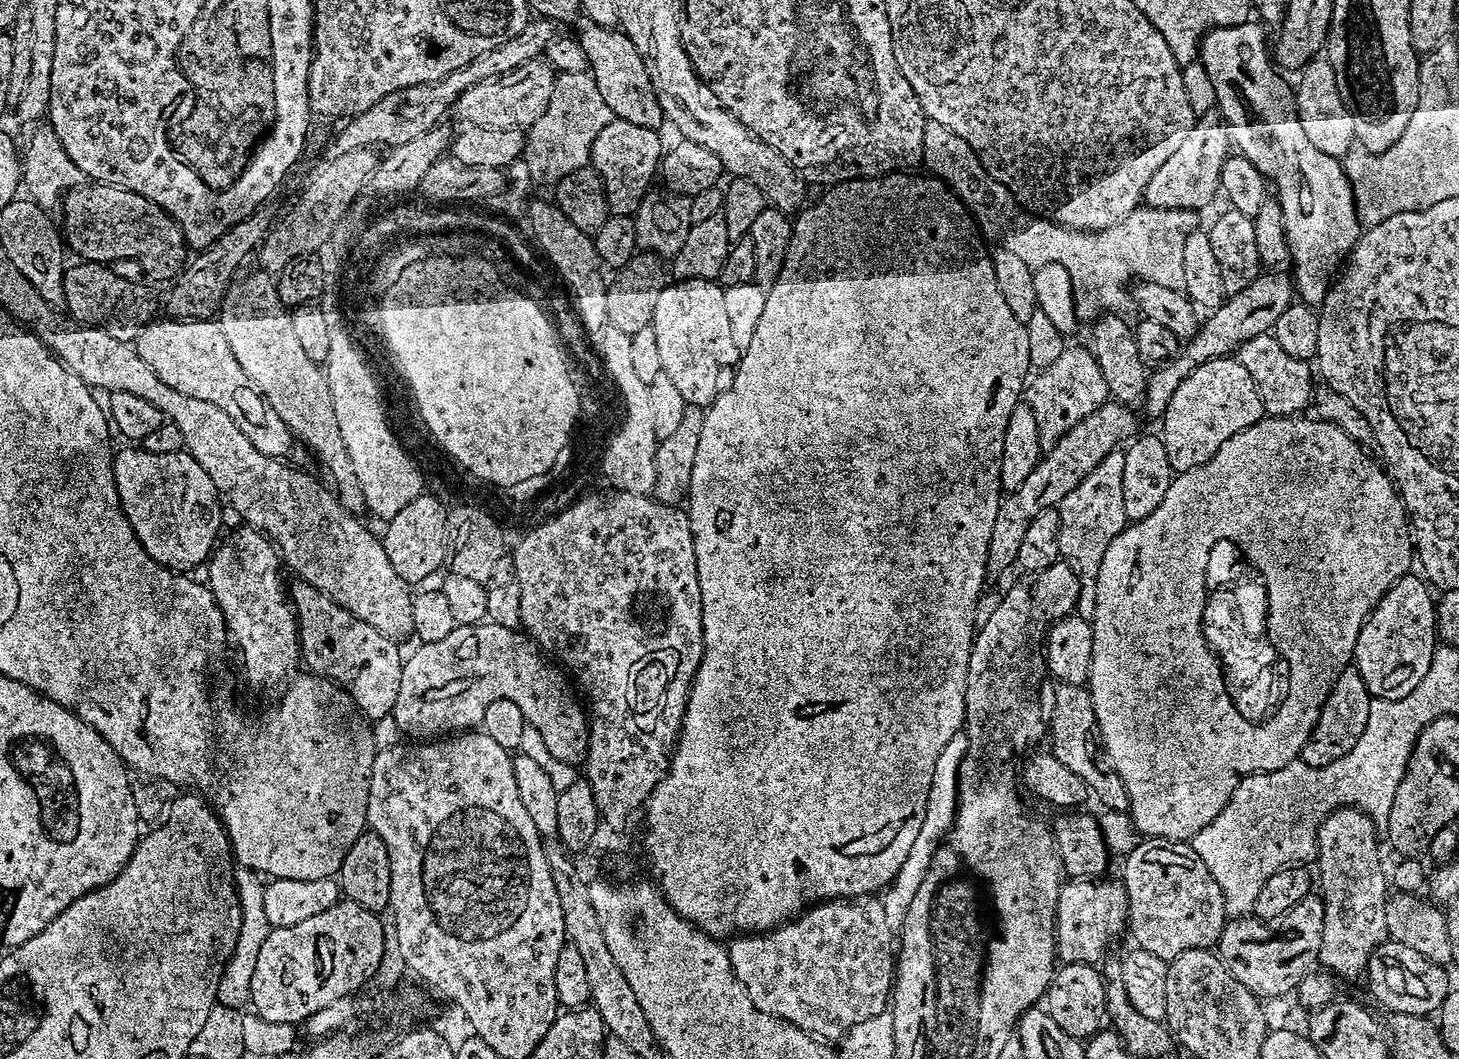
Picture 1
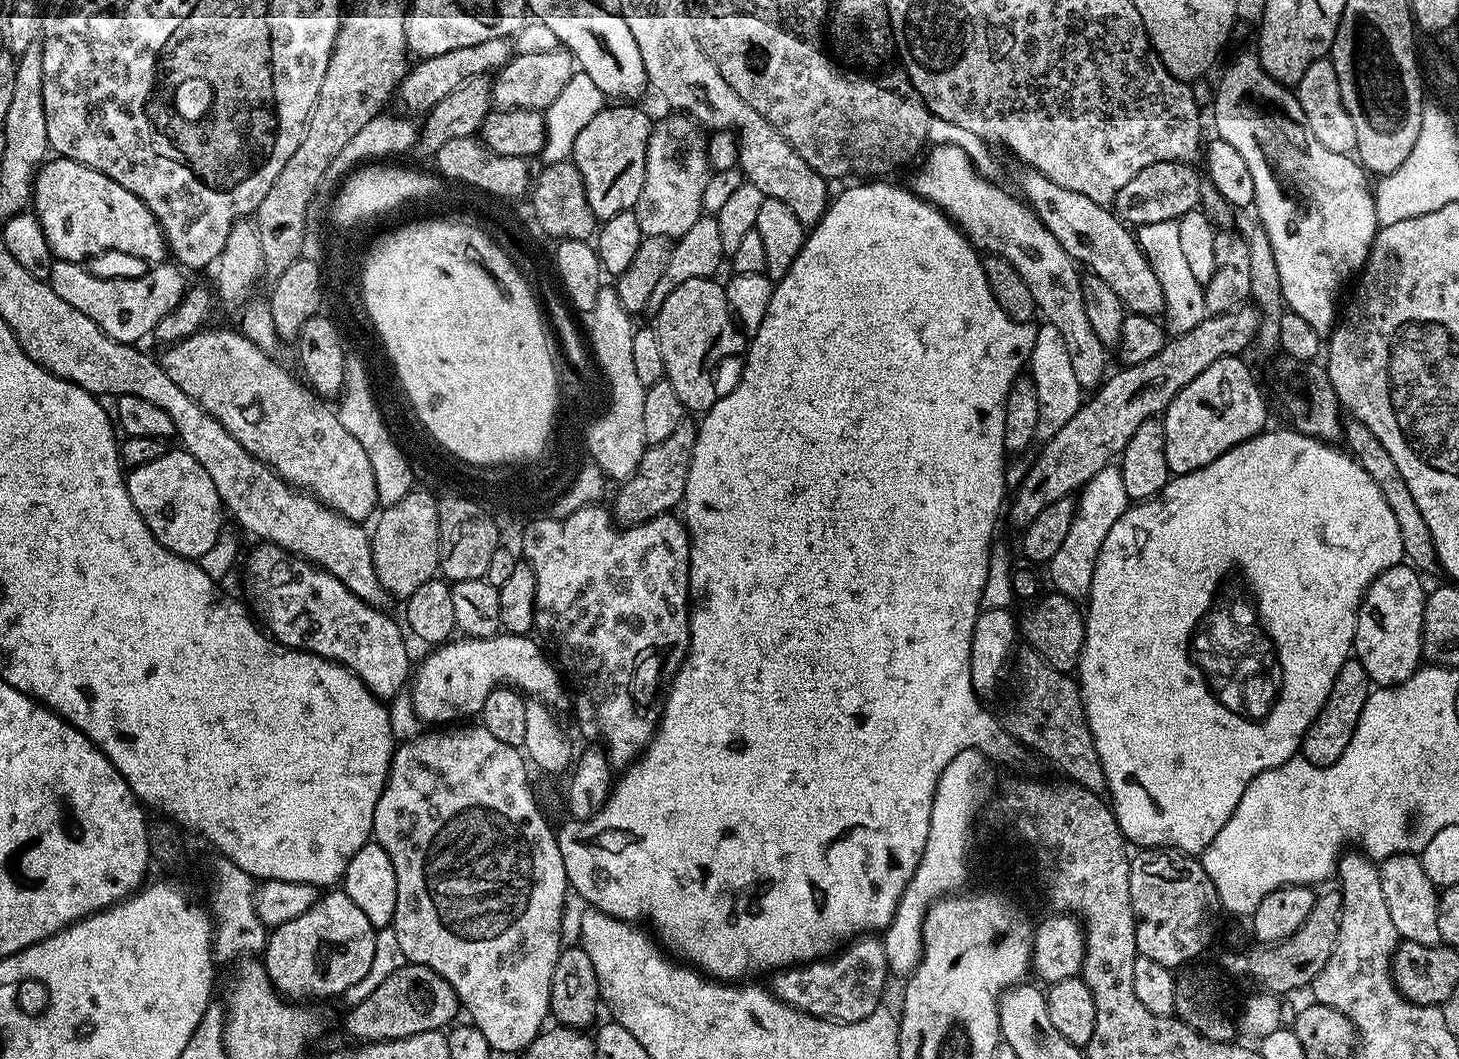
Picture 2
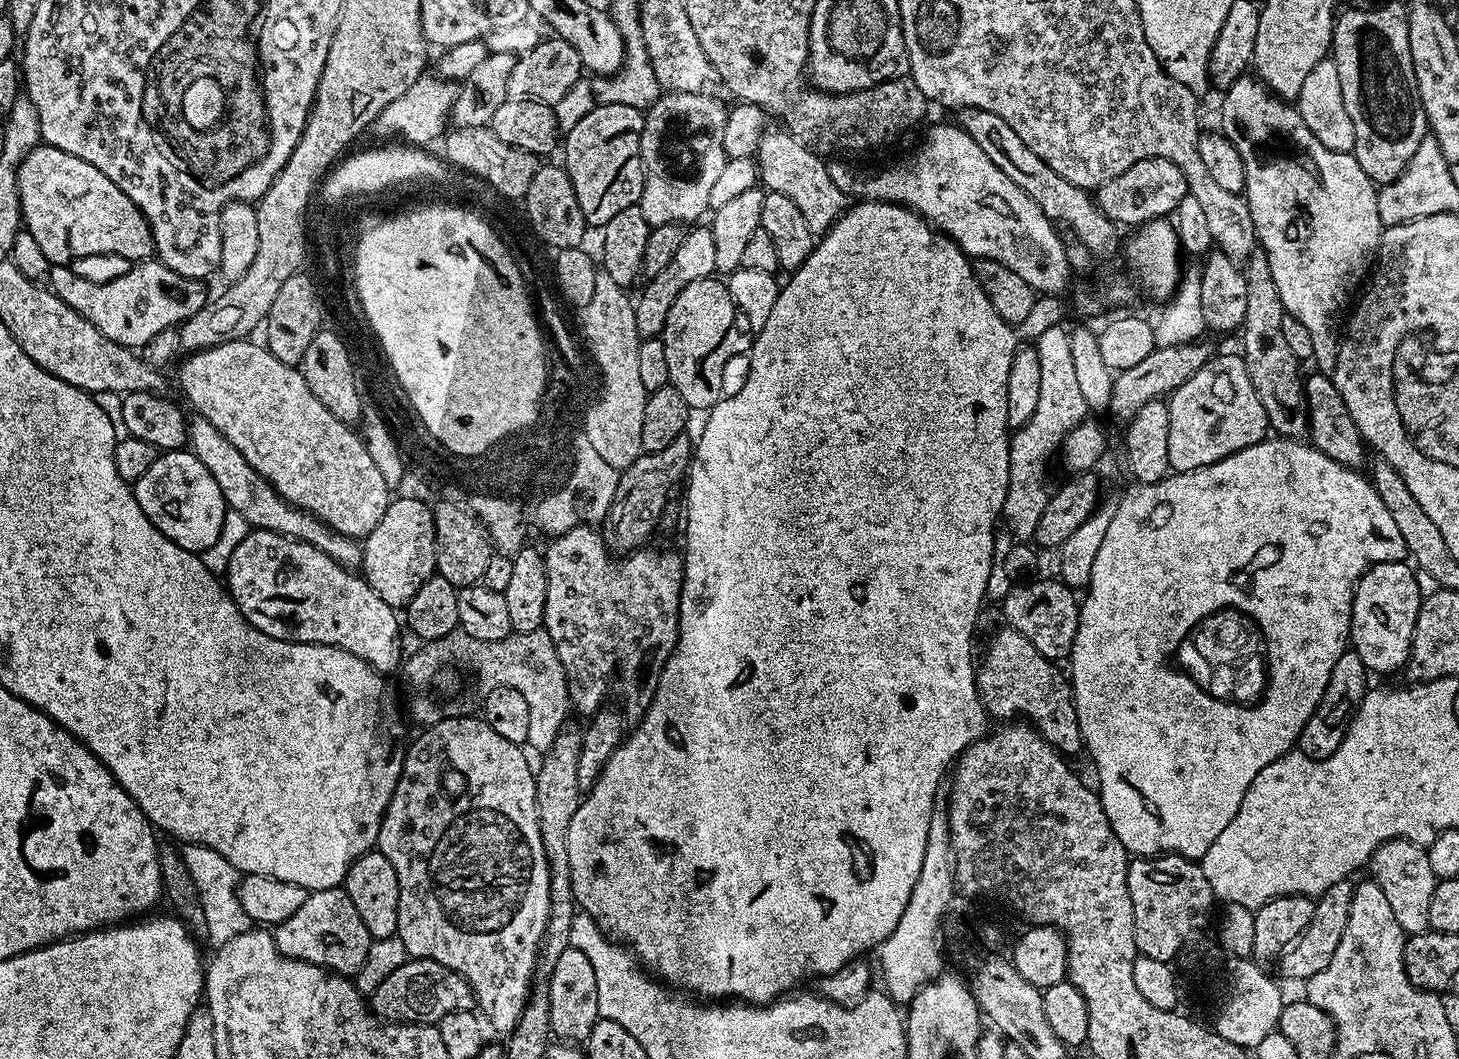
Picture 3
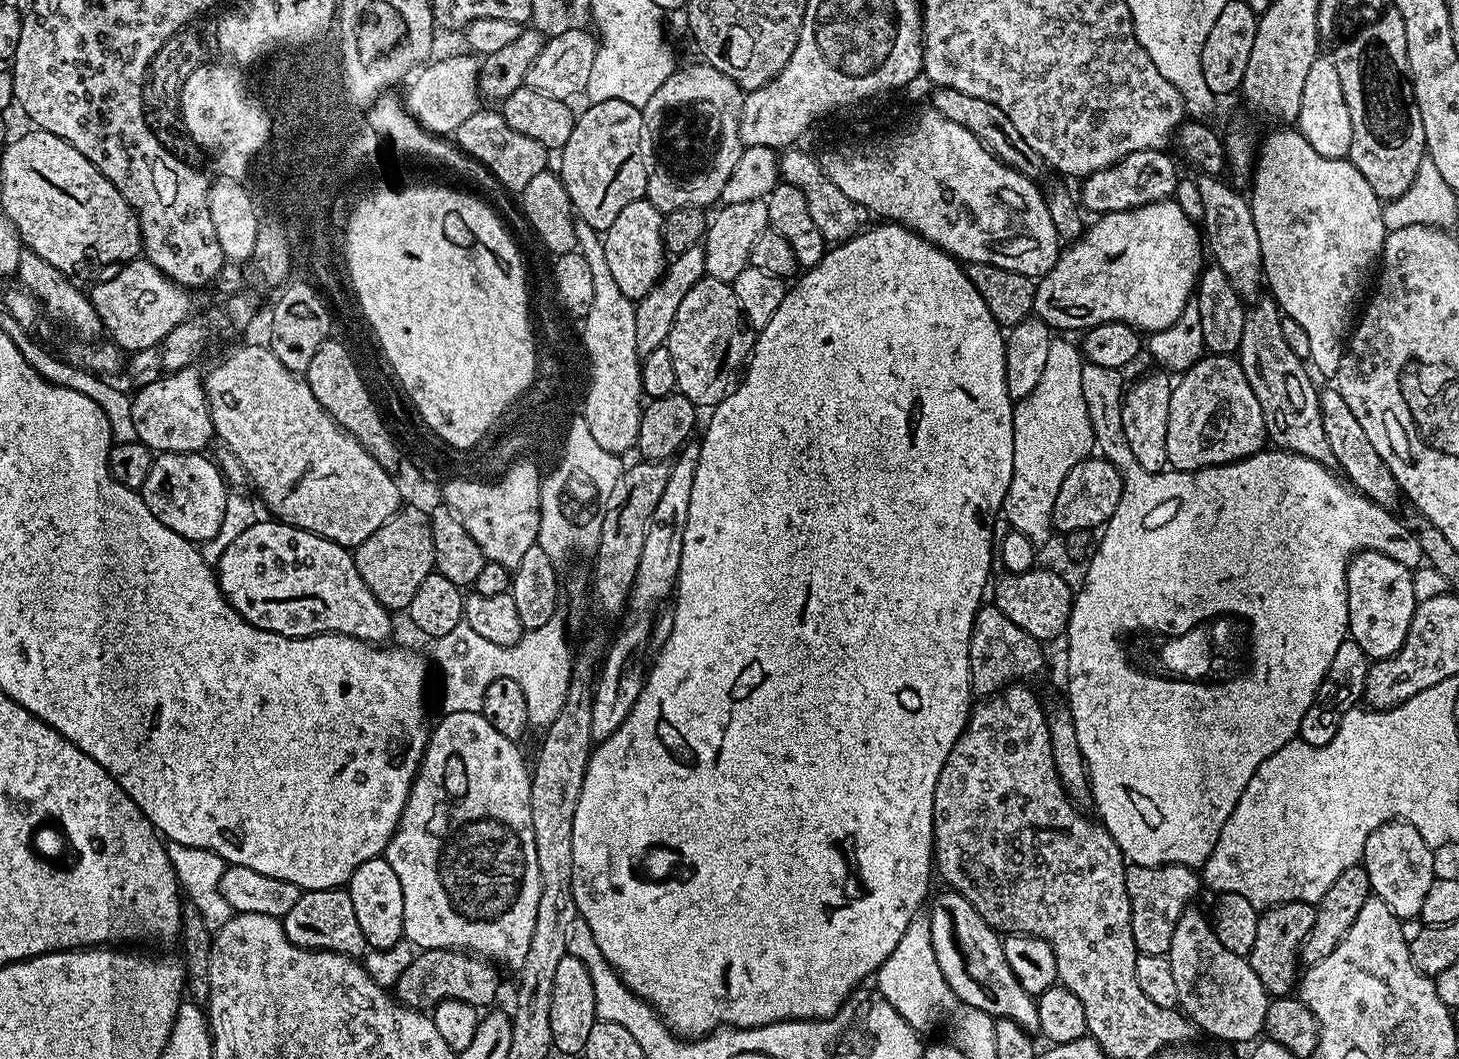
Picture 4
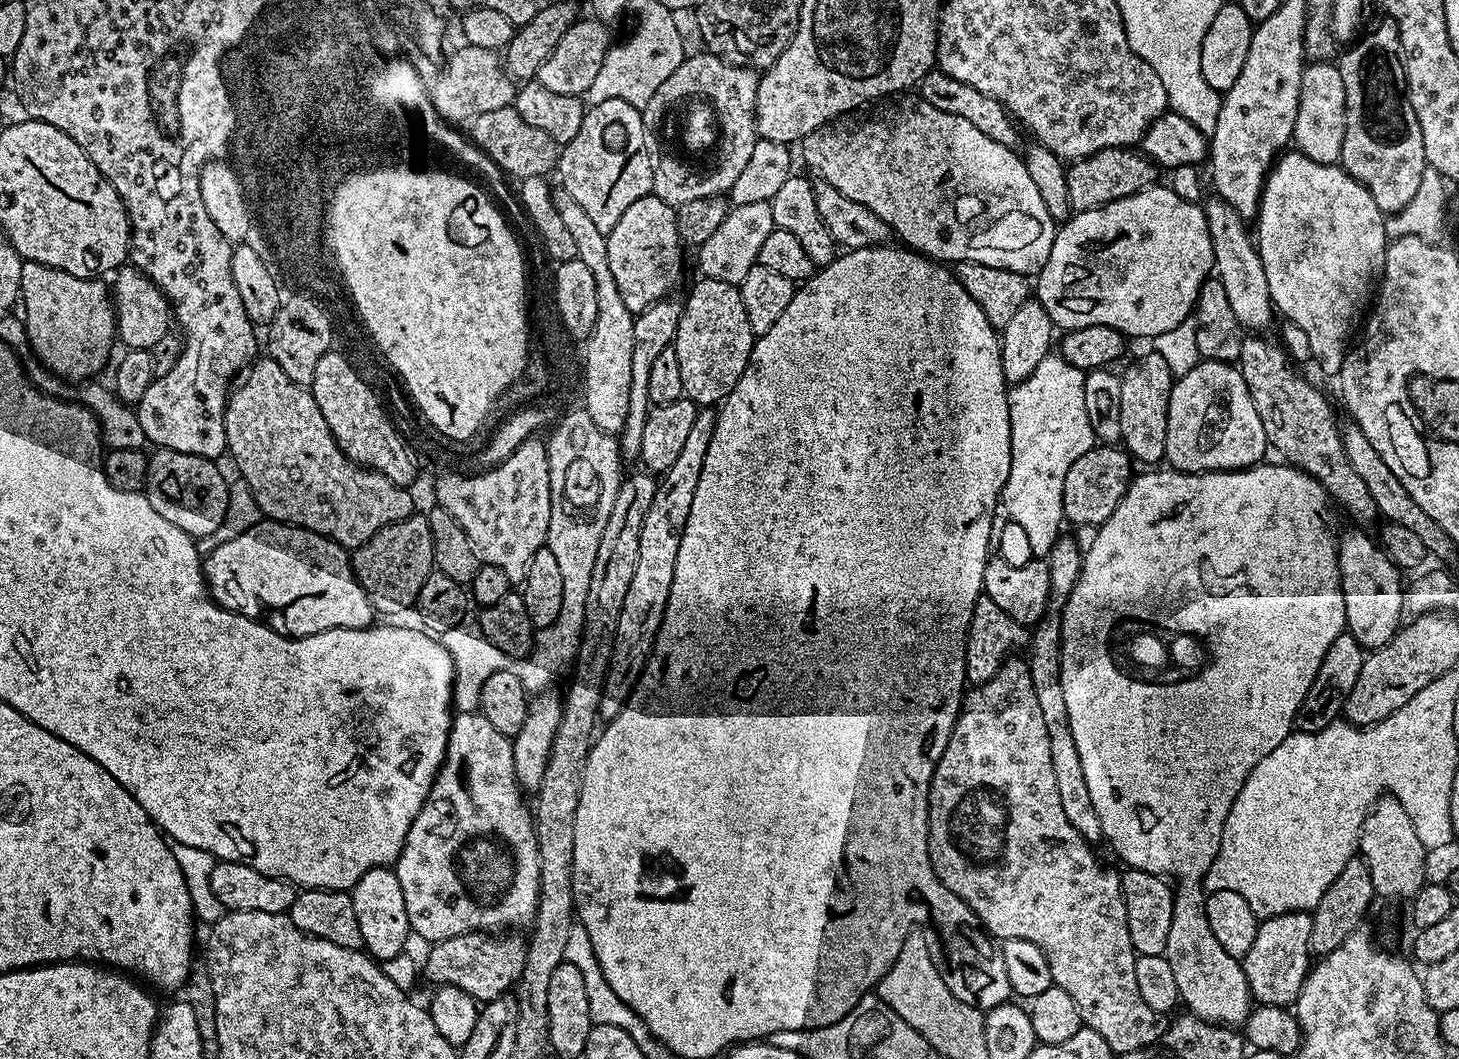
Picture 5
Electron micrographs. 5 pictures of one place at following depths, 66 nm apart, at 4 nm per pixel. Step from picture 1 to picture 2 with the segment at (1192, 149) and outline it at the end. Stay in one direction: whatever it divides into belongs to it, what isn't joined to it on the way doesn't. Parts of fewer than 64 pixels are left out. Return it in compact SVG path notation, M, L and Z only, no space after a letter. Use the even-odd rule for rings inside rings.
M1178 160L1146 166L1146 170L1130 178L1130 182L1126 182L1126 186L1122 186L1122 190L1117 193L1114 201L1116 215L1132 226L1179 221L1180 217L1201 203L1202 183L1199 174L1191 166L1191 163Z

